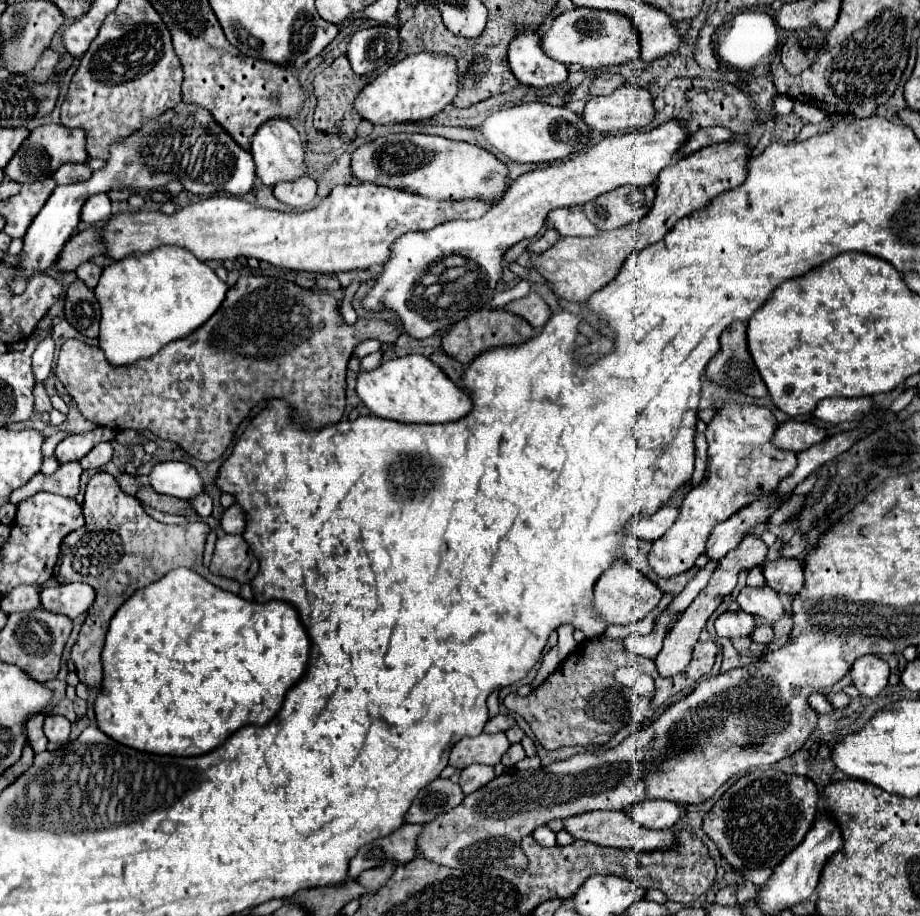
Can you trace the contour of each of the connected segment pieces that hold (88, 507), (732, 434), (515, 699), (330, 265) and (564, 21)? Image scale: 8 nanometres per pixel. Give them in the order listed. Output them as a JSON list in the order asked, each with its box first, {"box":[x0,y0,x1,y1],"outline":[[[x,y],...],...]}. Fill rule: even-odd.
[{"box":[54,471,242,687],"outline":[[[106,471],[94,473],[88,481],[82,511],[86,517],[86,525],[70,533],[62,541],[62,551],[56,565],[58,575],[54,573],[54,579],[58,583],[88,583],[96,591],[94,605],[88,609],[88,617],[70,651],[70,659],[76,665],[80,683],[88,687],[100,687],[102,683],[100,653],[112,615],[126,599],[132,597],[132,593],[162,579],[168,573],[168,565],[170,569],[188,567],[208,579],[212,585],[230,593],[238,593],[242,587],[232,579],[212,575],[204,567],[202,551],[206,535],[210,533],[210,527],[204,521],[186,525],[162,525],[154,521],[152,517],[148,517],[140,501],[134,495],[124,493],[118,487],[116,479]]]},{"box":[650,403,796,577],"outline":[[[724,403],[716,405],[716,415],[708,423],[706,439],[708,439],[708,467],[702,483],[694,487],[688,495],[684,495],[684,503],[678,509],[678,517],[674,525],[654,541],[650,551],[650,565],[660,577],[672,577],[694,567],[694,561],[704,553],[710,531],[764,495],[764,491],[772,491],[784,475],[792,473],[796,467],[796,453],[782,451],[772,445],[774,431],[778,427],[776,417],[770,409],[754,405],[754,403]]]},{"box":[504,635,718,749],"outline":[[[598,635],[578,643],[576,651],[572,651],[572,655],[568,655],[568,659],[562,661],[558,669],[542,685],[532,689],[526,697],[508,693],[504,705],[512,713],[518,713],[528,721],[532,733],[544,749],[558,749],[564,745],[604,745],[614,737],[618,729],[636,723],[644,717],[658,717],[662,709],[678,697],[678,693],[688,695],[690,689],[696,687],[696,679],[706,677],[706,673],[712,671],[716,651],[718,647],[712,641],[696,643],[692,651],[692,661],[688,663],[686,671],[668,679],[662,679],[658,673],[654,673],[654,697],[642,697],[614,681],[614,671],[624,665],[634,665],[636,657],[624,647],[622,641]]]},{"box":[100,183,492,275],"outline":[[[358,183],[358,185],[338,185],[332,189],[332,193],[322,199],[322,203],[304,213],[280,213],[262,209],[254,203],[240,201],[238,197],[210,197],[198,203],[192,203],[188,207],[178,209],[172,215],[164,215],[162,211],[122,211],[118,215],[112,215],[110,221],[100,229],[100,239],[106,245],[106,255],[114,261],[124,259],[132,253],[146,253],[160,245],[176,245],[184,247],[190,253],[196,255],[200,261],[226,261],[236,259],[240,255],[244,257],[256,257],[262,261],[268,261],[276,267],[286,269],[298,269],[298,271],[312,271],[322,275],[338,275],[342,271],[354,271],[354,269],[368,269],[374,265],[384,265],[388,261],[388,251],[392,243],[410,231],[426,231],[440,223],[452,221],[452,219],[480,219],[492,205],[470,199],[470,201],[438,201],[422,195],[414,195],[402,189],[388,189],[374,183]]]},{"box":[542,7,640,69],"outline":[[[576,7],[558,15],[542,35],[546,55],[564,65],[578,63],[586,69],[598,69],[640,59],[640,39],[636,27],[632,27],[632,19],[628,19],[628,15],[616,15],[616,11],[580,11],[580,7]]]}]

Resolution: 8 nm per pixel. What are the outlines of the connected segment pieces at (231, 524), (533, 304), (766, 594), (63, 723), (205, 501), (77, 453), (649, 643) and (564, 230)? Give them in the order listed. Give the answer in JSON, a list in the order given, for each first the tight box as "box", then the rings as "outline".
[{"box":[220,505,246,535],"outline":[[[230,505],[230,507],[224,511],[222,519],[220,519],[220,527],[222,527],[224,533],[228,533],[228,535],[238,535],[238,533],[242,533],[242,531],[244,531],[244,525],[246,525],[246,515],[244,515],[244,511],[242,511],[240,507],[236,507],[236,505]]]},{"box":[504,293,552,331],"outline":[[[530,293],[528,297],[524,299],[518,299],[518,301],[512,301],[504,307],[504,311],[510,311],[522,319],[526,319],[536,331],[540,331],[544,327],[544,323],[550,319],[552,315],[552,309],[544,303],[544,299],[538,295],[538,293]]]},{"box":[736,585,786,621],"outline":[[[768,585],[762,589],[754,589],[754,587],[744,587],[738,597],[736,597],[738,605],[758,617],[764,617],[768,621],[778,621],[780,617],[786,615],[780,597],[776,591],[772,591]]]},{"box":[44,715,70,745],"outline":[[[46,715],[44,721],[44,735],[48,737],[48,741],[64,745],[68,743],[68,735],[70,735],[70,721],[62,715]]]},{"box":[188,493,212,519],"outline":[[[200,493],[200,495],[196,495],[196,499],[188,499],[188,501],[190,501],[192,509],[194,509],[202,519],[211,515],[212,497],[210,497],[208,493]]]},{"box":[54,427,116,463],"outline":[[[96,427],[94,431],[88,431],[88,433],[70,435],[58,443],[54,457],[58,459],[58,463],[78,461],[100,441],[112,441],[114,435],[116,435],[116,431],[112,431],[110,427]]]},{"box":[624,609,678,659],"outline":[[[668,609],[660,611],[658,617],[656,617],[656,621],[654,621],[654,631],[652,631],[650,635],[646,635],[646,637],[628,637],[628,639],[624,641],[626,647],[628,647],[632,653],[636,653],[636,655],[654,659],[654,657],[660,653],[660,649],[662,649],[662,639],[664,639],[666,629],[668,629],[666,625],[668,625],[672,619],[676,619],[676,617],[678,617],[678,613],[674,613],[674,611],[668,611]]]},{"box":[548,207,598,237],"outline":[[[568,207],[568,209],[552,209],[548,213],[548,221],[554,225],[554,229],[560,235],[580,235],[590,237],[596,235],[598,229],[588,221],[584,211],[580,207]]]}]

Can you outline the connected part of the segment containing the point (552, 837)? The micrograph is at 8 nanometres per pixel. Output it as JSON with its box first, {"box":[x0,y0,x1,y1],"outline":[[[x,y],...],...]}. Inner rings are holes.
{"box":[532,827,556,847],"outline":[[[538,827],[532,835],[542,847],[554,847],[556,845],[556,833],[550,827]]]}

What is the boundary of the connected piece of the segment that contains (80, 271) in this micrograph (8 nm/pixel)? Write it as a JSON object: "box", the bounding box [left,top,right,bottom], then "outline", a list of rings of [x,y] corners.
{"box":[76,261,102,289],"outline":[[[90,261],[82,263],[82,265],[76,269],[76,277],[78,277],[80,281],[84,281],[86,287],[90,287],[90,289],[94,289],[94,287],[98,285],[100,273],[102,273],[102,267],[98,267],[98,265],[90,263]]]}

